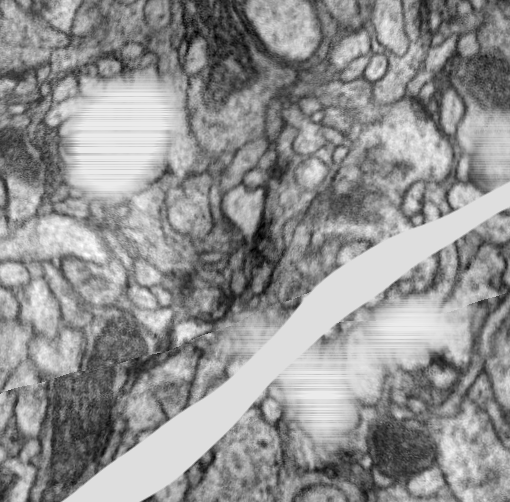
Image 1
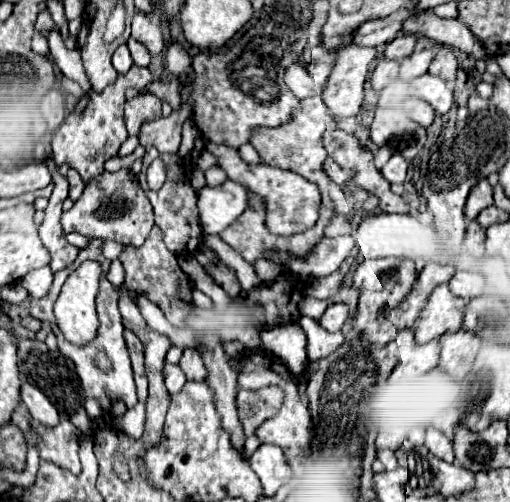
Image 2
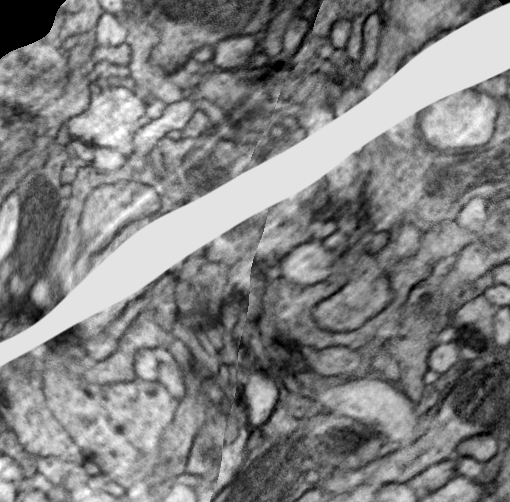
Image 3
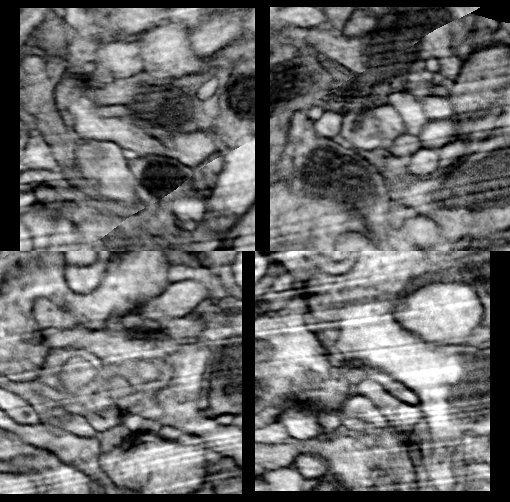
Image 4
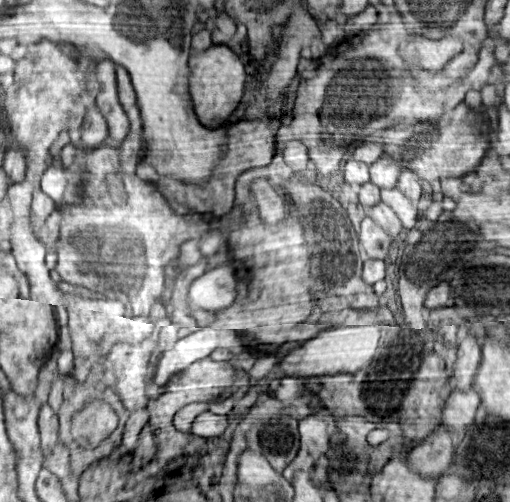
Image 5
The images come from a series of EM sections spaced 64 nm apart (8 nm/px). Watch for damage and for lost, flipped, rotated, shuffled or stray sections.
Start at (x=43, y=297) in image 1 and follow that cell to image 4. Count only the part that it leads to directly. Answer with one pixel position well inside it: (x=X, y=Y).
(x=214, y=33)

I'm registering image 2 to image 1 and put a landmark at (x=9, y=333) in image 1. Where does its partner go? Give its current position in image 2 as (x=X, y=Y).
(x=467, y=337)

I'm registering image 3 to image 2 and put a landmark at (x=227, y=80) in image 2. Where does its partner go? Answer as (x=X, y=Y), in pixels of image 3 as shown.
(x=422, y=174)

